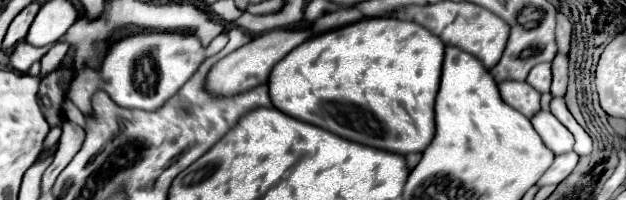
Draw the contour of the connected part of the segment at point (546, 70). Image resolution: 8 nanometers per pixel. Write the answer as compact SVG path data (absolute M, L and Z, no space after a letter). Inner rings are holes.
M546 62L546 64L538 64L530 70L526 82L530 86L534 86L538 92L548 92L550 90L550 82L552 82L552 64Z

